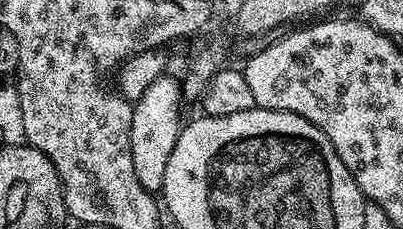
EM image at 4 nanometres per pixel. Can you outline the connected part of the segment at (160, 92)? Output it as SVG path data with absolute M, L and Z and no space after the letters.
M172 75L155 79L147 91L136 101L131 119L131 163L135 167L135 179L143 183L149 193L160 194L163 187L163 174L167 171L167 159L175 147L183 128L181 121L181 101L183 85Z

